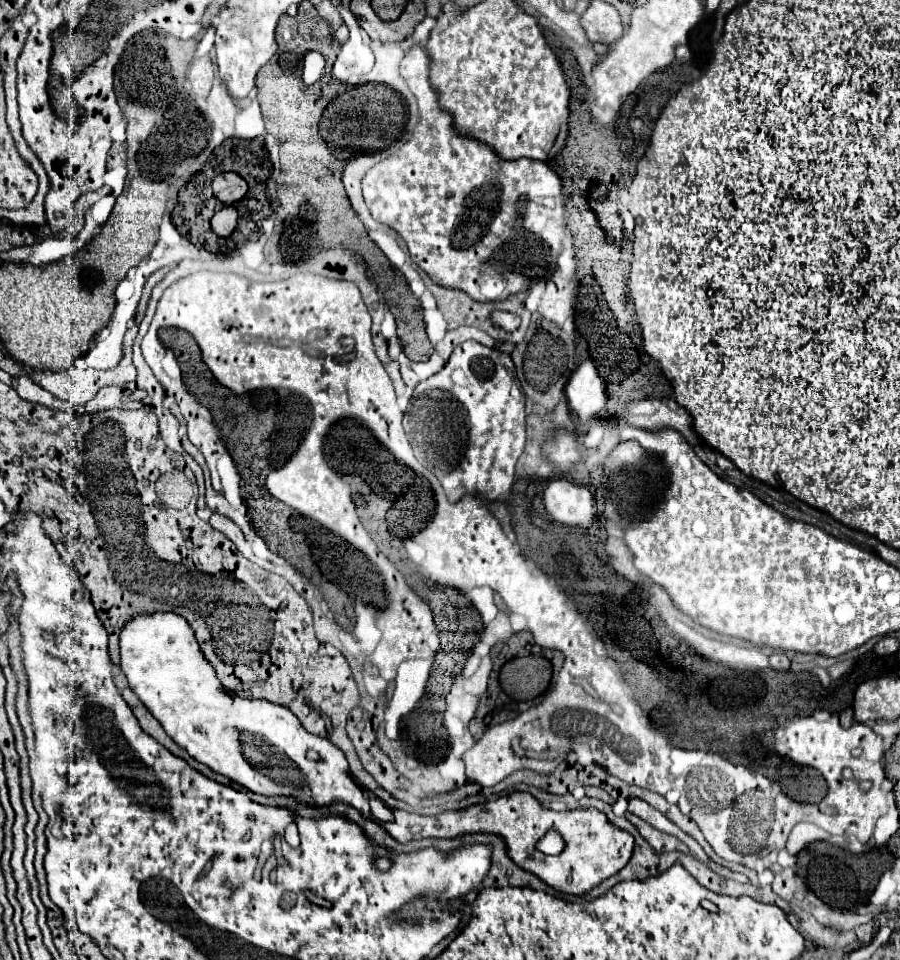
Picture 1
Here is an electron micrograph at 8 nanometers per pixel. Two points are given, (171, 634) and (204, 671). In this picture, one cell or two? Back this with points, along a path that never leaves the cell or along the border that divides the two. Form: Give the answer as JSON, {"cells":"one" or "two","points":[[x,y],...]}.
{"cells":"one","points":[[186,651]]}

